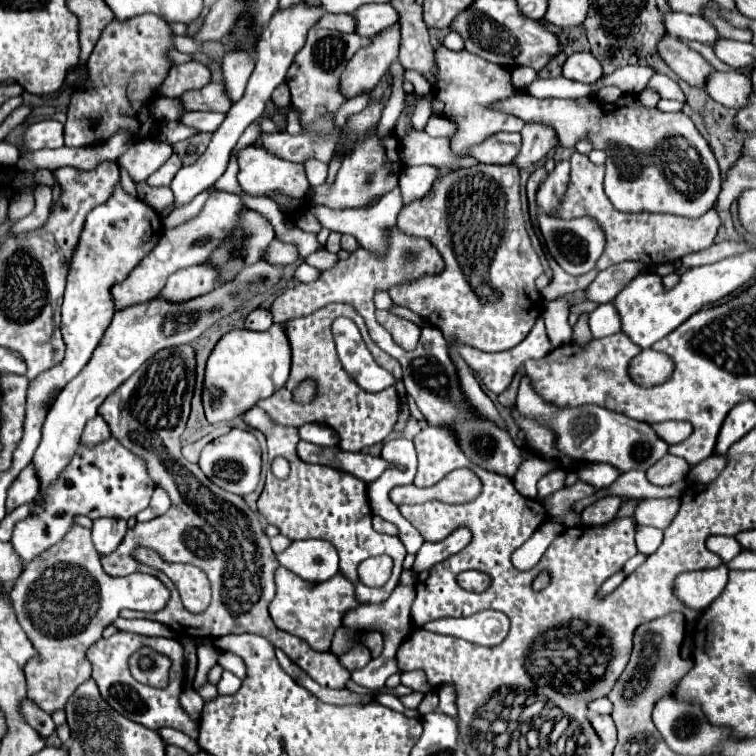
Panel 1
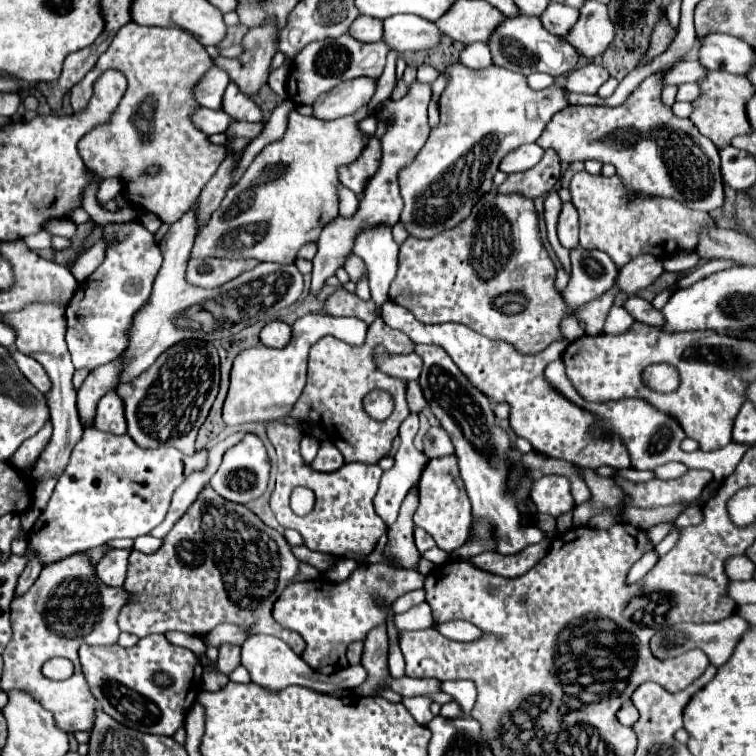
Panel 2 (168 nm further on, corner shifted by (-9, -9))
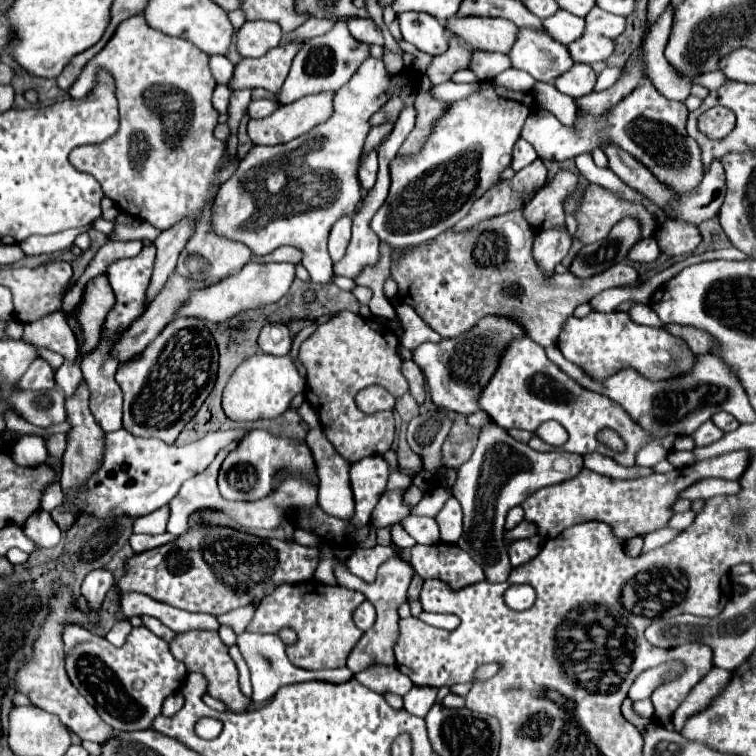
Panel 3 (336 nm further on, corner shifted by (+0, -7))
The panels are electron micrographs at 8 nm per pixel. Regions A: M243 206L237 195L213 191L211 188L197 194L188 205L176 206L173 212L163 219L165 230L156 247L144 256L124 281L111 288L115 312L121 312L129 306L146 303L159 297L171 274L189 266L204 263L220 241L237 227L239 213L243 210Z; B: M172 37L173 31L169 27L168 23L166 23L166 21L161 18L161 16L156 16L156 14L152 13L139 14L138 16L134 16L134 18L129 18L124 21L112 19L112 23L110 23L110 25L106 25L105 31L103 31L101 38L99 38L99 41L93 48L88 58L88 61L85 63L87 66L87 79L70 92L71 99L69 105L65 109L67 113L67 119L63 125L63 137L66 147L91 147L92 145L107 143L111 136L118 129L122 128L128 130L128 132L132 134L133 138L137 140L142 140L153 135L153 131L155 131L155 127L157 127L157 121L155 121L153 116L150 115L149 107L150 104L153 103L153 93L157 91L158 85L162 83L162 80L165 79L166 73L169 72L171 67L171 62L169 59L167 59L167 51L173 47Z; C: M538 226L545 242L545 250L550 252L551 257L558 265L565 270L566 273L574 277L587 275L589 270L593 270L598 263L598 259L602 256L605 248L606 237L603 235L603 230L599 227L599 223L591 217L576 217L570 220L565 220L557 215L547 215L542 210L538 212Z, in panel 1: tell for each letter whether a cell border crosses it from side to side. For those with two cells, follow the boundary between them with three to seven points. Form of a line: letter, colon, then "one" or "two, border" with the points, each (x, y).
A: two, border (212, 190), (196, 215), (181, 224), (165, 229)
B: one
C: one

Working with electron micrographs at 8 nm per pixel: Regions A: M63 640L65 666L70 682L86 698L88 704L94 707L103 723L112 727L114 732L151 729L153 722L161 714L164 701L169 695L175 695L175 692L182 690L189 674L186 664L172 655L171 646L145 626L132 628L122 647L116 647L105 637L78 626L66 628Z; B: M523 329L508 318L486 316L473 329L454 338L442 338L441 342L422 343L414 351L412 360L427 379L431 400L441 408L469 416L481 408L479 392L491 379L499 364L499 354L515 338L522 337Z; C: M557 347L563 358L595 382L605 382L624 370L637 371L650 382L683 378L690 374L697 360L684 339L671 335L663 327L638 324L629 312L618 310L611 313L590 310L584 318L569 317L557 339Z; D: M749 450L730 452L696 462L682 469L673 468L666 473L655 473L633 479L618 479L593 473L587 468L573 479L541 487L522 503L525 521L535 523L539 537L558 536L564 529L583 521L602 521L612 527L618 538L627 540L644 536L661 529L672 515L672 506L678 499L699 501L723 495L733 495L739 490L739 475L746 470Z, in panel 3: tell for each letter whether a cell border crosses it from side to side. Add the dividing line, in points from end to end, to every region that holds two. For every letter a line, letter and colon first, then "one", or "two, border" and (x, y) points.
A: one
B: one
C: one
D: two, border (736, 480), (721, 477), (699, 478), (682, 490), (678, 494), (678, 498)

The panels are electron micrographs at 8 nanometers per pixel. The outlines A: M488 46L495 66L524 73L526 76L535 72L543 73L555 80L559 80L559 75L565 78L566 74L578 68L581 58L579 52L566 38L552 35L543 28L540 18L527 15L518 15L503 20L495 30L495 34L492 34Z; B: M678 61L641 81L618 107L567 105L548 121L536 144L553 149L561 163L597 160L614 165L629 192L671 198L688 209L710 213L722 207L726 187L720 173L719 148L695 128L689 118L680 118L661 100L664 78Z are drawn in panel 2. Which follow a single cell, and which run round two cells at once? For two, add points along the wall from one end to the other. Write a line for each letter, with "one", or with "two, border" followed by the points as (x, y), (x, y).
A: one
B: one

